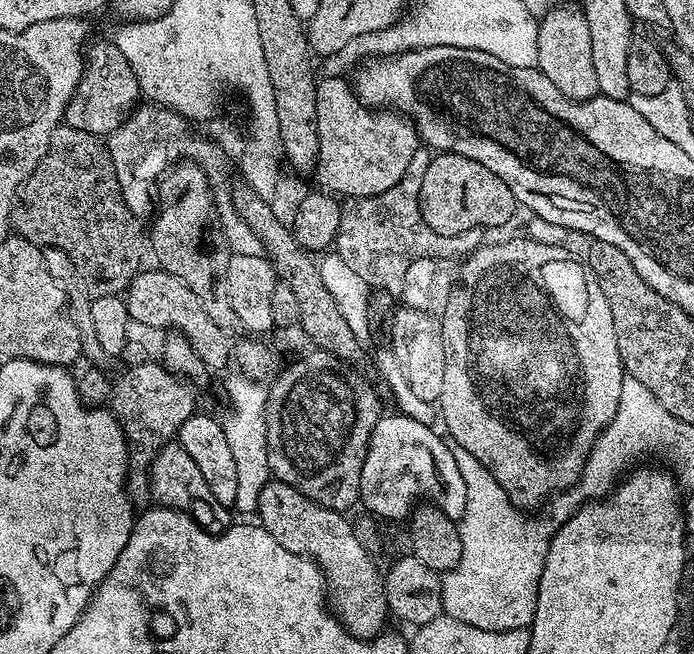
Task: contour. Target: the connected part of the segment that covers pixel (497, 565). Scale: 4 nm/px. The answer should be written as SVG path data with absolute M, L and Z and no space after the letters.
M624 379L617 410L596 439L579 480L573 487L551 497L552 509L548 516L553 521L523 516L520 513L523 511L508 499L507 492L492 473L482 467L480 459L457 447L458 470L462 482L466 482L466 510L458 521L461 558L452 571L443 573L440 581L443 611L455 620L484 630L509 632L514 628L528 628L536 609L536 591L544 559L557 527L565 524L581 504L603 497L617 483L616 472L623 473L635 456L642 455L647 448L664 450L668 436L672 436L672 416L666 406L662 406L642 382Z

